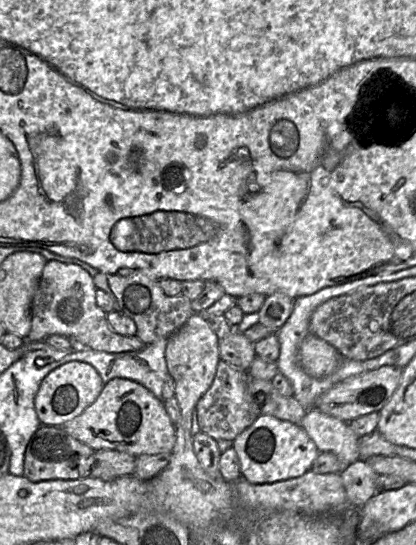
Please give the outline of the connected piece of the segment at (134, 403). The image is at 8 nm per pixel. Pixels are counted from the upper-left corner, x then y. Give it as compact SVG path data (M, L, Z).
M113 378L104 384L94 403L61 427L95 451L115 450L135 457L171 453L176 441L176 426L166 412L164 401L143 385L124 378Z

